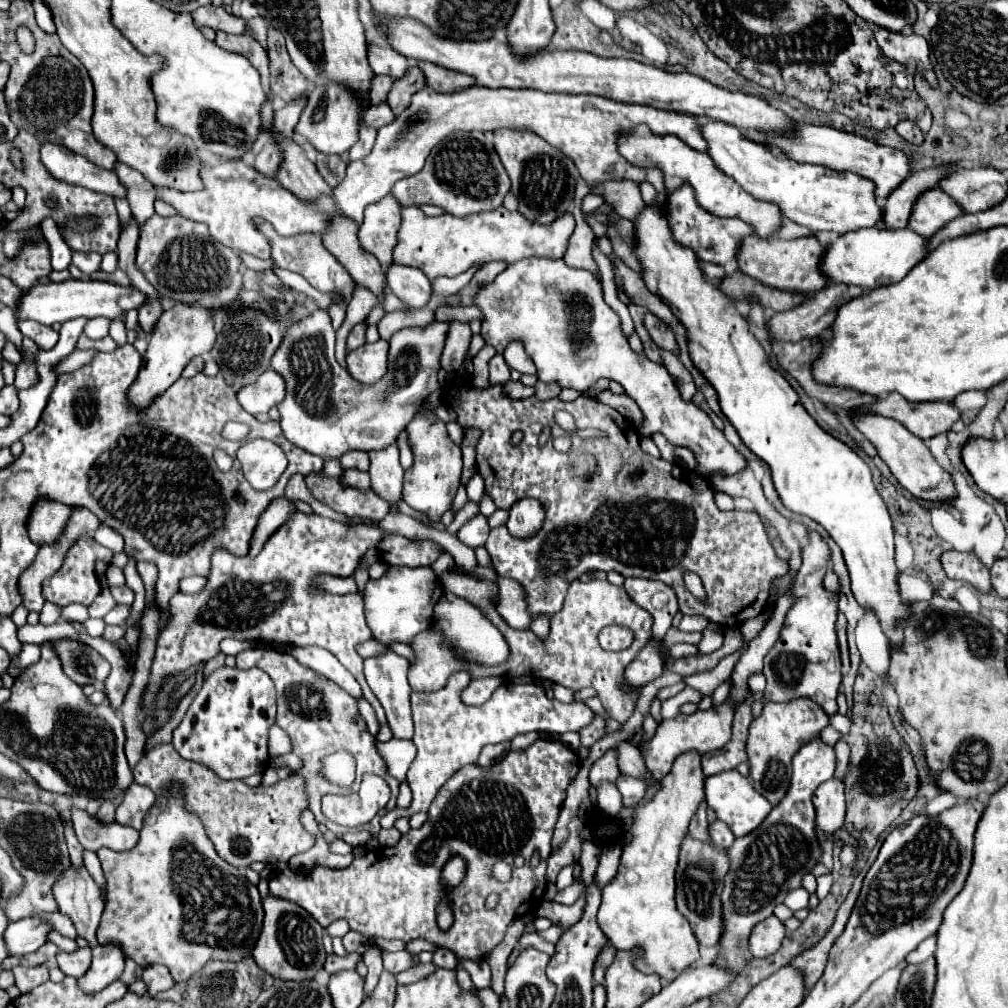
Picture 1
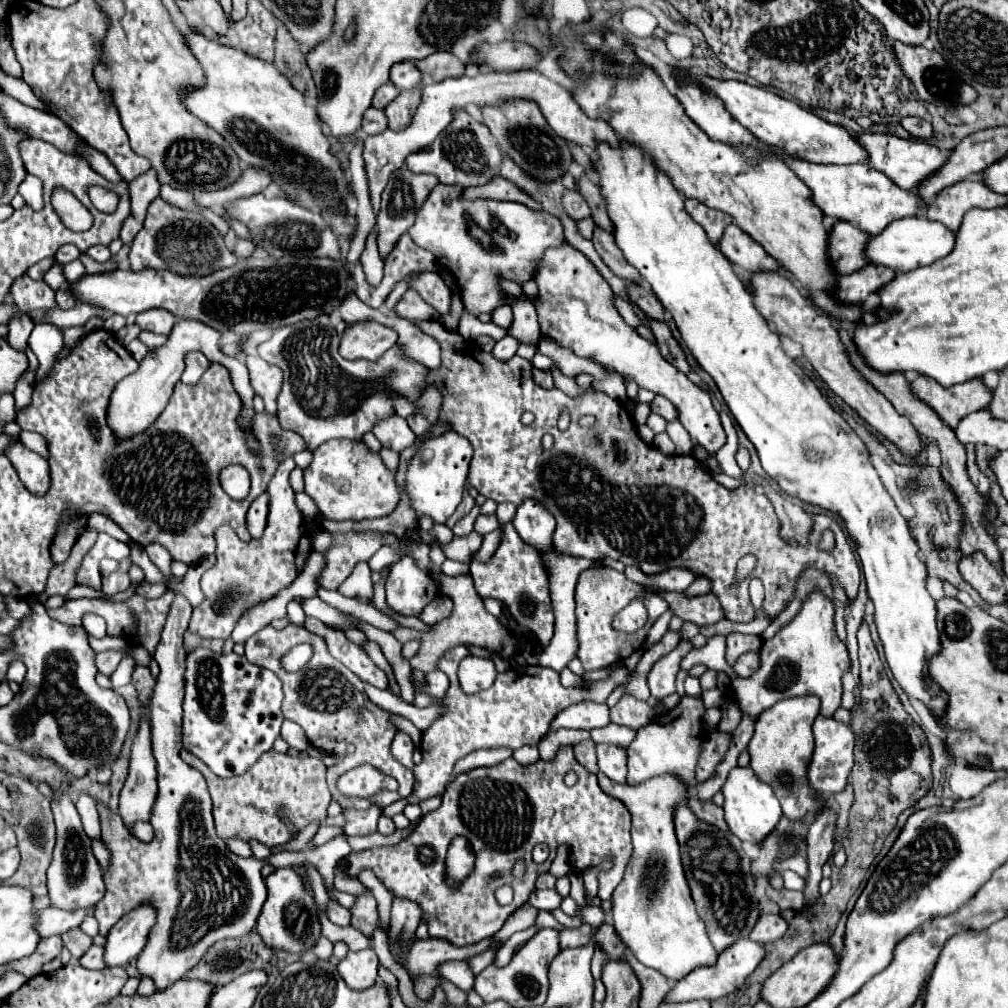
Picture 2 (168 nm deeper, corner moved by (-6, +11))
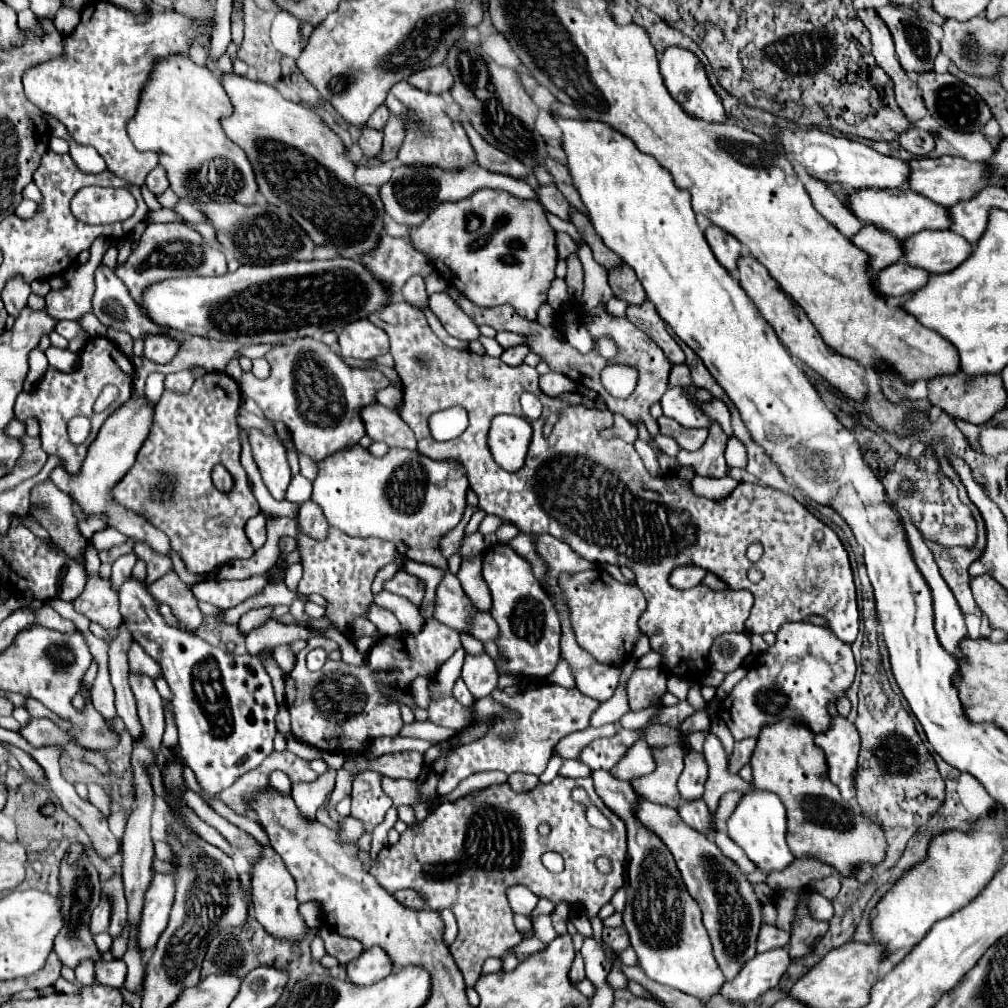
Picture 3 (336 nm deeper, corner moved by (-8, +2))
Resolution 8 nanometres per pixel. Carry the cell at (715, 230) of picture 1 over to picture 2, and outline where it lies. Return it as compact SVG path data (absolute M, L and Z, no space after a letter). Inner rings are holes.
M685 200L685 208L687 208L689 216L707 232L707 236L709 236L709 240L713 244L719 242L725 226L729 226L733 222L729 218L729 214L713 210L713 208L707 208L701 202L697 202L697 200Z

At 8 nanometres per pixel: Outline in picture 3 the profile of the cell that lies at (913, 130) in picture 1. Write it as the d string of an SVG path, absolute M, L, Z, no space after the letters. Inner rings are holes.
M909 127L901 137L899 143L903 149L907 149L909 153L917 155L917 157L927 157L933 149L935 149L935 137L919 127Z

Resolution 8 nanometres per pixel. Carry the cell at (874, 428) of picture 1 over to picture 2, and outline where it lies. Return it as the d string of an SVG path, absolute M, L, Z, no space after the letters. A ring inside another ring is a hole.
M755 272L749 282L749 290L753 294L753 304L759 310L759 314L775 328L779 336L787 336L793 342L803 346L805 358L811 362L815 372L827 382L827 386L843 400L847 402L857 414L877 432L887 436L893 444L897 444L905 454L917 454L921 450L921 438L917 430L913 430L913 424L907 418L901 418L897 410L893 410L891 402L877 392L869 382L865 382L863 374L849 362L847 350L839 340L837 328L831 324L831 320L825 314L817 314L809 300L799 292L799 288L779 272Z

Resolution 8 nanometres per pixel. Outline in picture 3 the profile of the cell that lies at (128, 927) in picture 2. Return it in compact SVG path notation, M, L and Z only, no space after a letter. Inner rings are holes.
M157 873L153 875L153 881L145 893L145 903L141 911L141 921L137 927L137 943L141 951L153 947L167 927L169 921L169 911L173 905L173 895L175 895L175 883L171 875Z

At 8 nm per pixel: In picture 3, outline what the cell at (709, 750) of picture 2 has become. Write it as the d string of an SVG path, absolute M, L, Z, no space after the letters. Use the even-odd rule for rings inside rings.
M689 751L685 757L685 769L683 775L679 777L679 793L685 799L701 799L703 797L703 785L707 781L709 767L703 757L703 753Z

